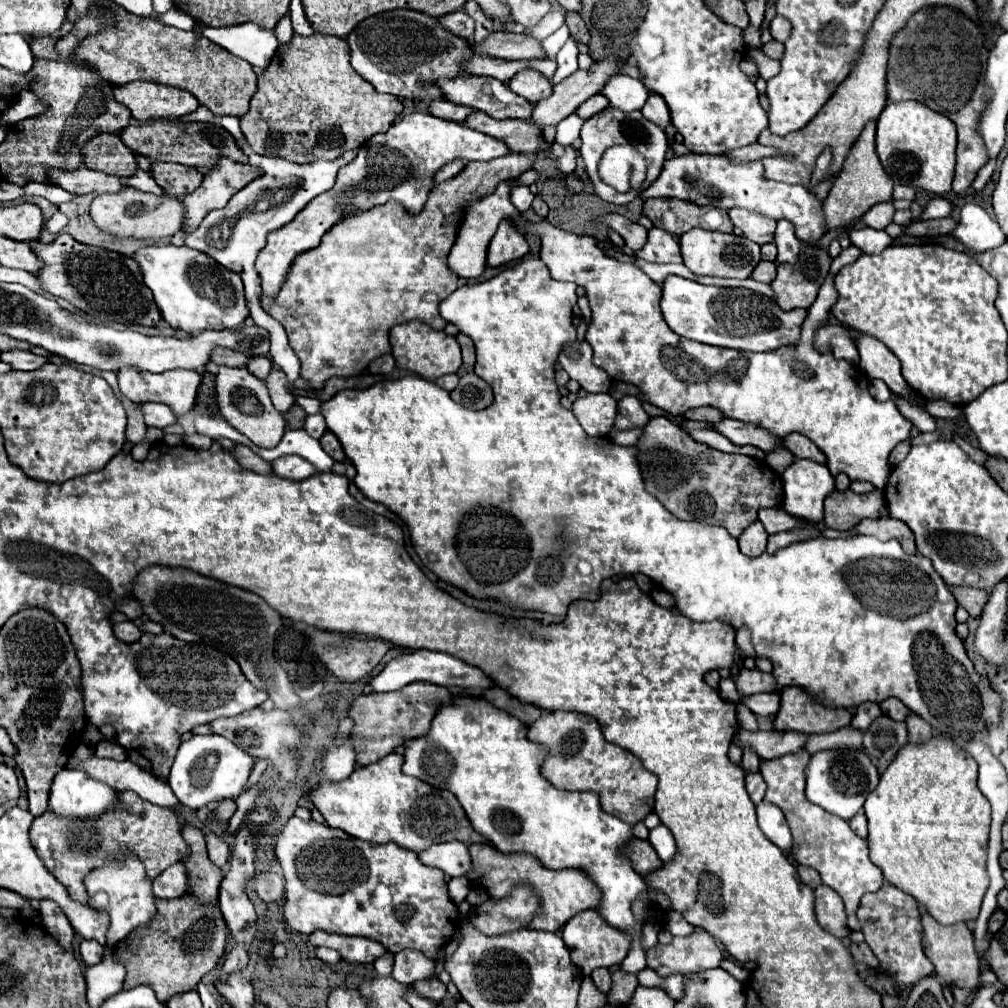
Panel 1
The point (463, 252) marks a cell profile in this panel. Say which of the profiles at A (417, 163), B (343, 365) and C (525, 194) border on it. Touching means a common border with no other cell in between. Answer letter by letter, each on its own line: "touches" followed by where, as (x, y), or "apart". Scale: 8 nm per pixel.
A: apart
B: touches (463, 214)
C: touches (512, 200)

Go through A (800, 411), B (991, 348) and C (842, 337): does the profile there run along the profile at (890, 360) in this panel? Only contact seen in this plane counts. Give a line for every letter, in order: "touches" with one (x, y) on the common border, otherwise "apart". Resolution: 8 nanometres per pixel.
A: touches (863, 372)
B: touches (892, 353)
C: touches (857, 352)

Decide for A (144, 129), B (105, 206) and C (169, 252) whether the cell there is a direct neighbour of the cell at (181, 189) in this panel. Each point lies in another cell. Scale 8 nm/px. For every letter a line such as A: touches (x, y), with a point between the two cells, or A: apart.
A: touches (179, 163)
B: touches (172, 195)
C: apart

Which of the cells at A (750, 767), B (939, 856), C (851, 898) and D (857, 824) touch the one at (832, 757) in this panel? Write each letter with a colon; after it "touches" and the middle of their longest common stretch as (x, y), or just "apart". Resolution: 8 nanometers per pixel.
A: apart
B: touches (872, 790)
C: touches (815, 803)
D: touches (855, 813)

